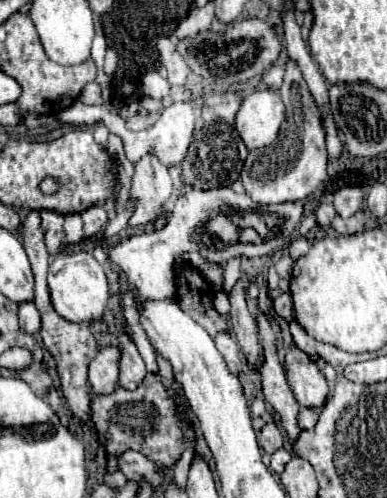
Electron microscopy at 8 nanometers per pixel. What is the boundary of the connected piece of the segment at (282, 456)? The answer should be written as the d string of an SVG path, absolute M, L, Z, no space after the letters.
M282 447L282 449L278 449L274 455L272 455L272 463L270 463L270 471L272 473L282 473L284 471L284 467L286 467L286 463L290 461L290 451L286 449L286 447Z

